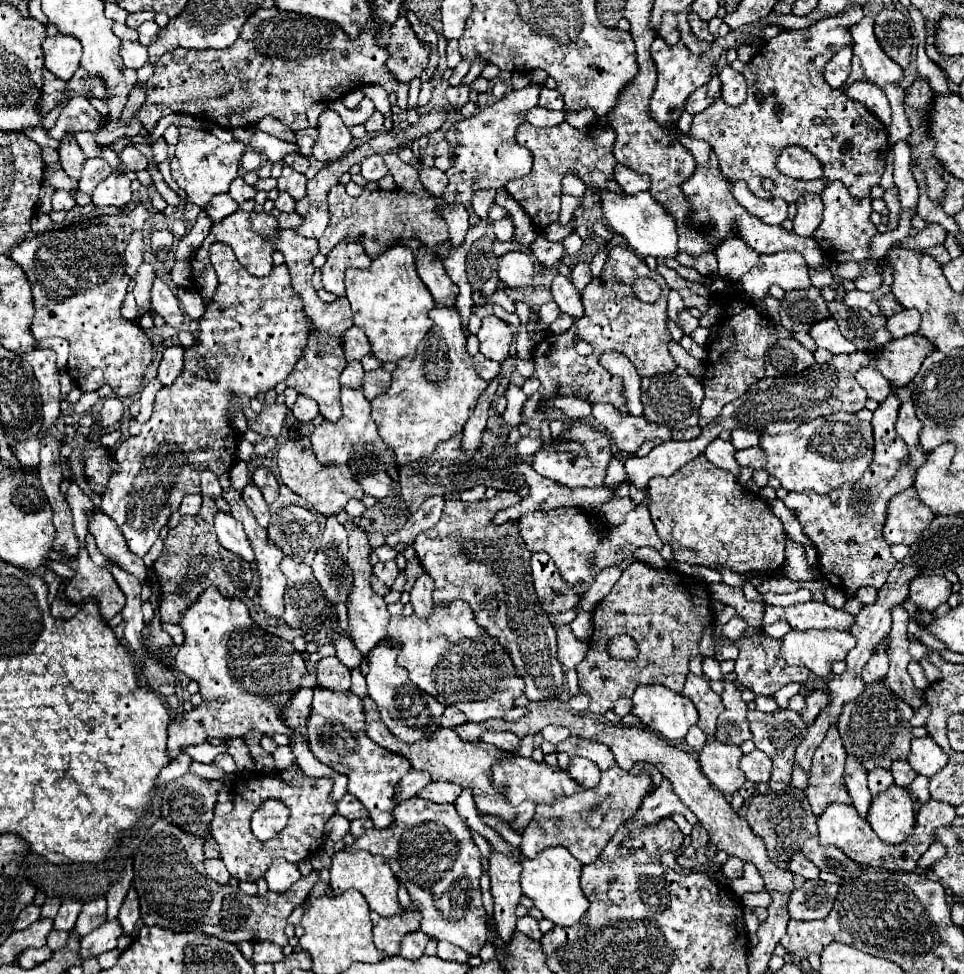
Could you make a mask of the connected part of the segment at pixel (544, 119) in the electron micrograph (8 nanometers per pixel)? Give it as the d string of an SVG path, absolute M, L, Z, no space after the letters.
M534 107L526 113L526 121L536 127L554 127L554 125L560 125L564 119L566 119L564 111L550 111L542 107Z

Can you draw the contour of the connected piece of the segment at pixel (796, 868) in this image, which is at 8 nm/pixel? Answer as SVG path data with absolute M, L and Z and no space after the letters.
M804 855L794 857L794 859L790 861L788 871L798 873L798 875L802 875L804 879L818 879L818 875L820 875L820 869L818 869L812 861L808 861Z

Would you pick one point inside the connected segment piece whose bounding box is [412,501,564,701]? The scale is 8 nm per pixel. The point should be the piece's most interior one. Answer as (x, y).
(471, 558)

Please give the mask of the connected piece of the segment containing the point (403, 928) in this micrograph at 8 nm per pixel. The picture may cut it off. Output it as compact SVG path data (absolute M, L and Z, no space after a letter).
M406 909L404 913L392 915L392 917L380 917L378 913L372 913L372 925L374 925L374 943L386 953L386 955L398 955L400 939L408 931L418 931L422 915L416 911Z

